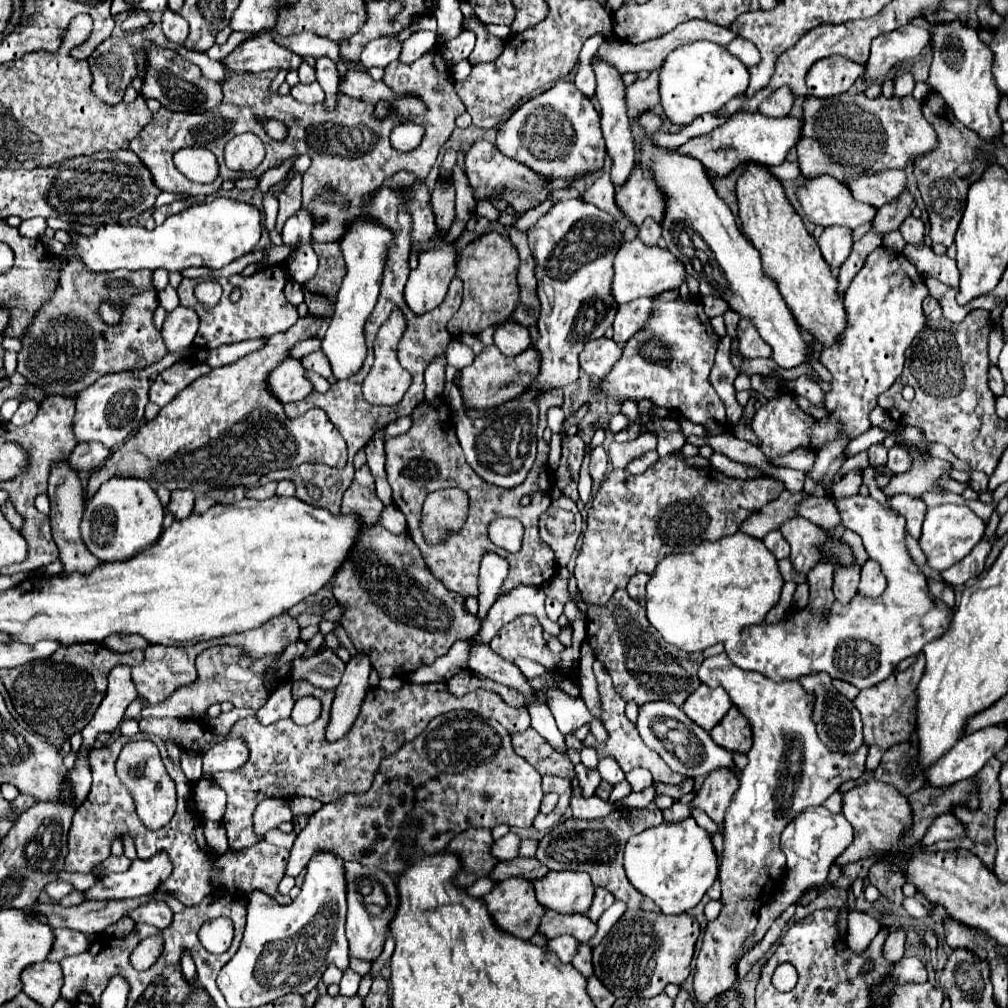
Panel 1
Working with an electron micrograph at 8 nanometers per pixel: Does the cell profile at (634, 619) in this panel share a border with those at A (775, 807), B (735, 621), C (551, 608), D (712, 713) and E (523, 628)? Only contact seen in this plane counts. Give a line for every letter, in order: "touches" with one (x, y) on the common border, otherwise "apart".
A: touches (698, 670)
B: touches (664, 639)
C: apart
D: touches (691, 694)
E: touches (585, 628)

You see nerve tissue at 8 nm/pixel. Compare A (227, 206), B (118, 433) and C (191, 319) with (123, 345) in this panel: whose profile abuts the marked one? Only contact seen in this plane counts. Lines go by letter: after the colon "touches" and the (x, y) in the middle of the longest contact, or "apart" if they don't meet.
A: touches (85, 264)
B: touches (121, 372)
C: touches (163, 342)

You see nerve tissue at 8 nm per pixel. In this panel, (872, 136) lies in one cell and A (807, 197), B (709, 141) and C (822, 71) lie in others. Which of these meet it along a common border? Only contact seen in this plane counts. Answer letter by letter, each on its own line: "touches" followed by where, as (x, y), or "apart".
A: touches (830, 176)
B: touches (801, 132)
C: touches (827, 96)

